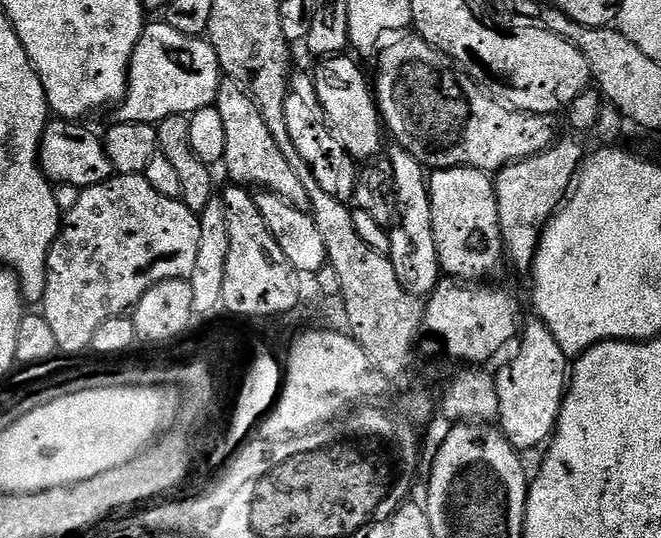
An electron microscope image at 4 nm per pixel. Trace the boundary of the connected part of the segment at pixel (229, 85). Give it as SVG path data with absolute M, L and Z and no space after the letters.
M224 78L220 81L220 89L216 95L214 107L218 110L218 114L222 114L222 122L226 125L226 154L222 164L223 167L228 167L229 174L236 179L233 181L240 186L257 184L255 186L257 189L270 191L274 195L290 201L295 208L307 209L306 190L302 190L302 182L298 182L294 170L290 170L286 157L282 155L282 150L278 150L278 142L274 142L274 138L270 138L270 130L266 130L266 122L262 122L262 114L258 114L258 108L254 106L252 99L233 80Z

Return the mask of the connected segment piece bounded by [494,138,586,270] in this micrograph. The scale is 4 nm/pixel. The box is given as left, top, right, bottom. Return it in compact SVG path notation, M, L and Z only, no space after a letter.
M557 139L546 150L527 156L495 173L496 201L498 202L498 222L504 243L507 263L517 264L524 270L531 269L540 233L548 225L552 215L568 199L580 170L586 159L586 151L576 140Z

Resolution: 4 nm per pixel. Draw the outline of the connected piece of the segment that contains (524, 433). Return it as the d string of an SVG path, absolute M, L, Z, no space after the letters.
M538 318L523 325L519 344L516 357L500 373L497 371L494 379L500 407L498 427L512 447L523 454L547 445L555 433L570 379L570 357Z

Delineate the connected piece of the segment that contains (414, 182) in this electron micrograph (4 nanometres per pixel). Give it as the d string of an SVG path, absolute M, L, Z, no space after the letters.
M392 146L392 149L386 152L386 159L392 168L394 197L394 223L388 234L390 250L387 257L392 261L394 274L398 274L398 282L402 282L402 290L427 298L442 280L440 259L434 242L434 214L428 193L429 177L424 165L419 164L409 152L398 146Z

